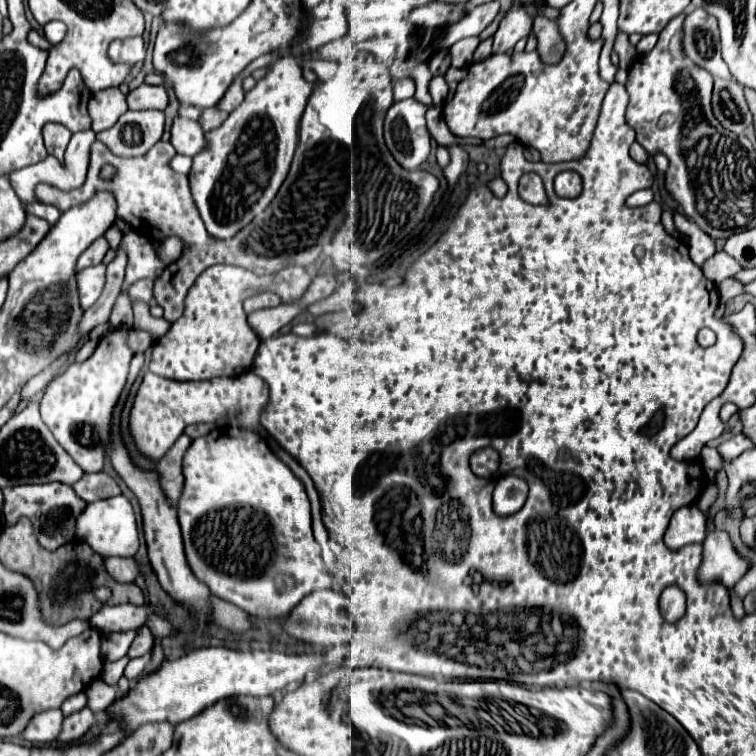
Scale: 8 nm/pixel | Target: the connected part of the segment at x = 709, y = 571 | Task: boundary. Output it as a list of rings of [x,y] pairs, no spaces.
[[[713,529],[703,541],[703,565],[701,565],[701,581],[719,581],[725,587],[733,587],[751,567],[751,561],[741,557],[727,531]]]

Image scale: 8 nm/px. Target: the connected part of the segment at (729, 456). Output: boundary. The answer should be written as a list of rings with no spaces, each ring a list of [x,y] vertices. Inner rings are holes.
[[[737,433],[735,437],[731,437],[729,441],[721,443],[717,447],[717,451],[725,460],[732,460],[738,455],[740,455],[745,449],[753,449],[755,445],[749,441],[749,437],[745,437],[743,433]]]

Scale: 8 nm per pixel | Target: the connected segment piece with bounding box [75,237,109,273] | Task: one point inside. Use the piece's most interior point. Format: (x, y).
(93, 255)

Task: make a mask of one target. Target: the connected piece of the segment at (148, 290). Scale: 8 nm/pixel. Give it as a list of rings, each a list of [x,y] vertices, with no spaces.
[[[137,281],[137,283],[133,283],[131,285],[131,289],[129,289],[129,299],[131,299],[131,303],[135,303],[135,301],[143,301],[143,303],[151,303],[151,299],[153,299],[153,281]]]

